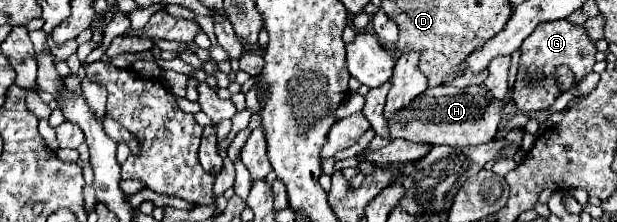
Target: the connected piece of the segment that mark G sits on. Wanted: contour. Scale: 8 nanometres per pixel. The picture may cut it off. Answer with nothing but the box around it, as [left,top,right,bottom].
[513,19,595,111]

